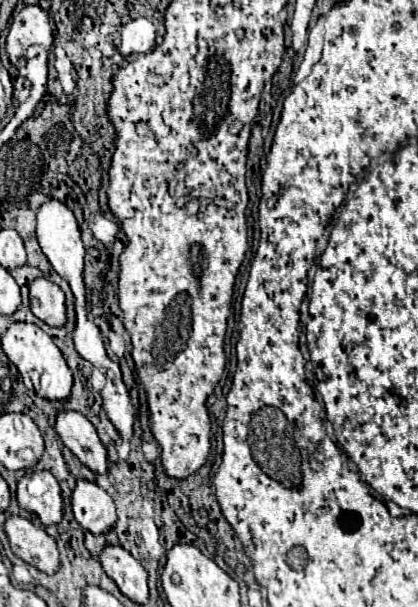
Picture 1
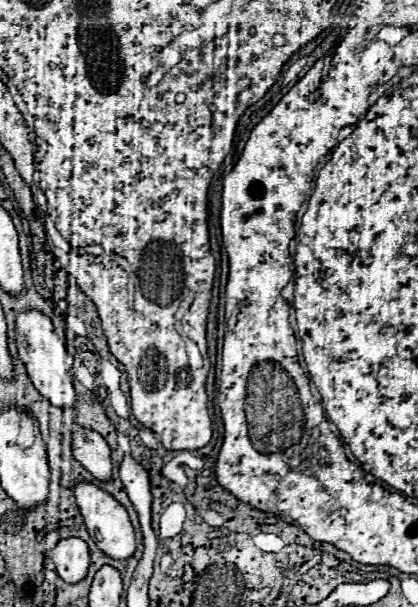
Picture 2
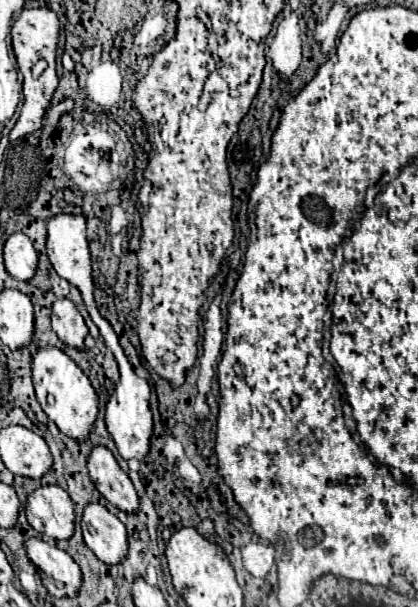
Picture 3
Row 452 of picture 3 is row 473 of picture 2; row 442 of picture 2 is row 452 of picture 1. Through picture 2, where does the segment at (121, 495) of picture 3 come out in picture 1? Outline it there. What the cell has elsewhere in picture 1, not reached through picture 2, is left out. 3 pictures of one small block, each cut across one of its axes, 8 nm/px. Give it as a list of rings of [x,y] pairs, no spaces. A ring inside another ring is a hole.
[[[58,412],[56,414],[56,432],[64,446],[72,450],[78,460],[96,474],[104,474],[110,466],[104,444],[100,442],[96,428],[90,420],[78,412]]]

